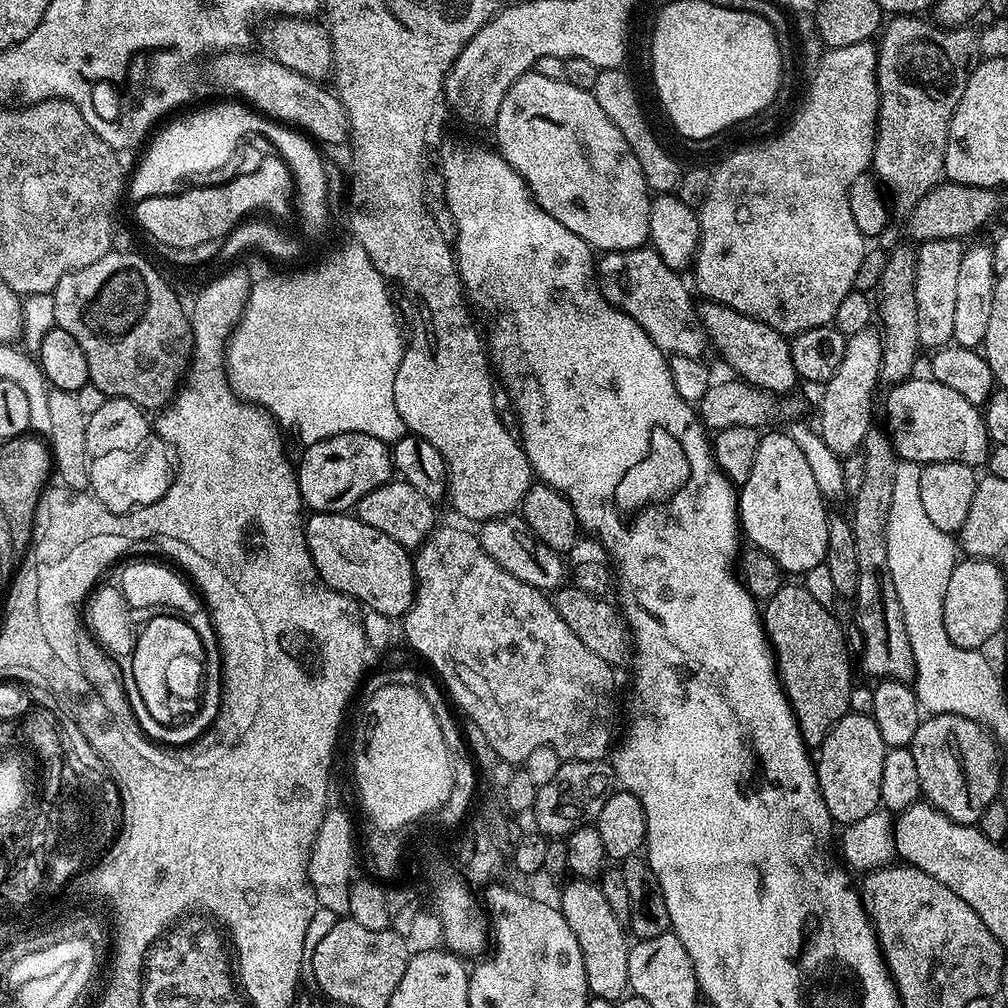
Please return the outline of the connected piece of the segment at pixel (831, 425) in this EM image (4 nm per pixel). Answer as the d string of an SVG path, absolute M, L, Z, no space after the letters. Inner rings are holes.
M876 330L859 332L847 337L844 345L842 366L823 385L824 397L820 400L819 436L826 446L839 458L859 453L864 447L866 430L873 427L872 391L881 383L880 363L882 362L881 333Z

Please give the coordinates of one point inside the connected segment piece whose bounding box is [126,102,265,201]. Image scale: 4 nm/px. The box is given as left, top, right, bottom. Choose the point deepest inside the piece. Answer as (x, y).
(202, 143)

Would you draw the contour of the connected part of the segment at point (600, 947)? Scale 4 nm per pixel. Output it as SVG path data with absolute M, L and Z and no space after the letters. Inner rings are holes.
M572 878L569 881L560 900L558 899L558 907L566 922L570 922L570 930L574 930L574 938L578 938L578 950L582 950L582 962L586 966L588 991L597 1000L619 1001L629 991L630 940L626 935L625 925L620 924L618 918L614 918L606 897L602 895L599 883L579 878Z

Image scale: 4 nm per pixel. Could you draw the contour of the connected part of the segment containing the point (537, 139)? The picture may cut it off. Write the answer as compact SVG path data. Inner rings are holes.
M534 70L527 72L518 78L518 82L514 82L514 86L510 86L506 98L502 98L494 131L495 147L504 161L518 170L536 204L542 206L550 218L562 222L570 234L578 234L578 238L585 240L592 249L604 254L632 251L649 243L653 197L646 174L642 174L642 166L638 166L638 158L634 158L630 142L626 142L618 126L606 118L606 110L598 106L589 89L569 84L565 79L546 78Z

